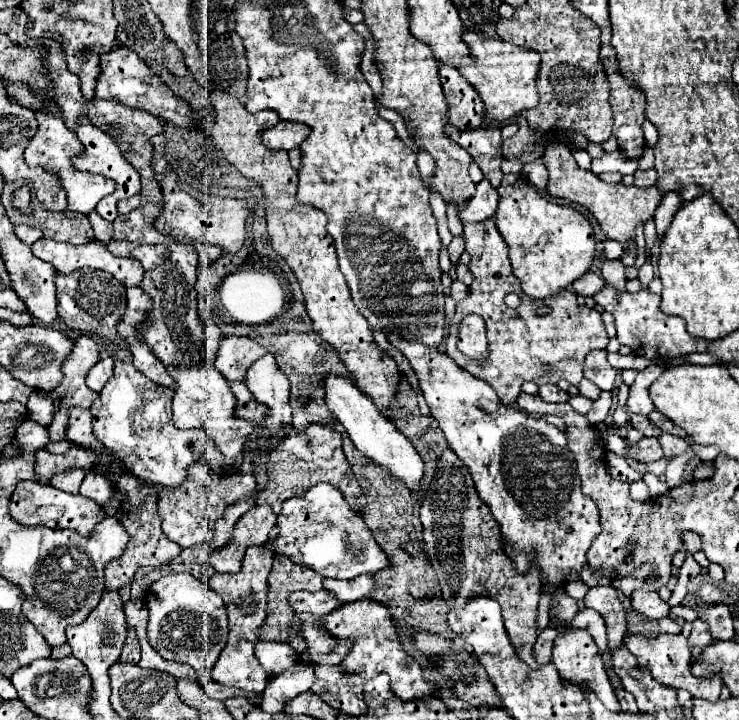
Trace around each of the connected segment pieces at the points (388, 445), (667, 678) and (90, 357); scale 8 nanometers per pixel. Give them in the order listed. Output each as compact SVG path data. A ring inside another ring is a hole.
M326 375L324 377L324 389L326 389L326 403L330 411L336 415L336 419L346 427L354 447L366 455L372 463L386 467L398 481L402 481L410 491L416 491L422 497L420 481L424 475L424 461L418 455L418 451L412 447L412 443L394 427L390 419L386 419L378 407L370 401L368 395L364 395L348 377L340 375Z
M630 633L624 637L624 645L628 647L630 653L634 653L638 657L640 667L648 669L658 683L672 685L676 689L686 689L686 691L690 691L692 697L700 697L700 699L708 699L708 701L716 701L720 697L720 679L716 679L716 677L694 677L690 673L690 657L692 655L690 655L690 649L686 645L684 635L662 633L656 637L648 637L642 633Z
M76 335L76 337L72 339L72 343L74 343L72 351L70 351L70 355L64 359L64 363L62 363L64 379L62 379L62 383L50 393L52 399L54 399L54 419L52 419L52 423L46 427L46 429L48 429L48 435L50 435L50 443L68 441L68 439L66 439L66 429L68 429L70 409L72 409L72 407L90 409L92 403L94 403L96 397L98 397L98 393L92 391L92 389L86 385L86 375L88 375L90 367L96 365L96 361L98 361L98 345L96 345L96 341L94 341L90 335Z

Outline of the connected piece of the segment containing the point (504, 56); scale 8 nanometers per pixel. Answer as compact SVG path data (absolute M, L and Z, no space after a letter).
M464 31L464 41L468 43L470 53L476 57L476 63L470 67L458 67L458 71L478 91L490 119L508 121L522 111L538 105L536 77L540 71L540 53L516 47L502 39L488 39L484 35L476 35L476 31Z

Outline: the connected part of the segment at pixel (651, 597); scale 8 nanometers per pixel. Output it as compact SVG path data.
M636 589L630 597L630 605L632 609L648 619L660 619L660 617L668 617L670 613L670 605L664 603L656 591L644 591L644 589Z

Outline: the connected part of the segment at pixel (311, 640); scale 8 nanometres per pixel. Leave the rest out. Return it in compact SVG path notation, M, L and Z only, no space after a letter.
M326 589L316 593L298 591L292 595L290 603L292 609L300 615L300 619L304 619L302 635L308 643L308 655L304 657L304 661L326 663L326 665L342 663L348 651L352 649L352 643L340 641L324 629L324 619L342 605L336 599L336 595L332 595Z

